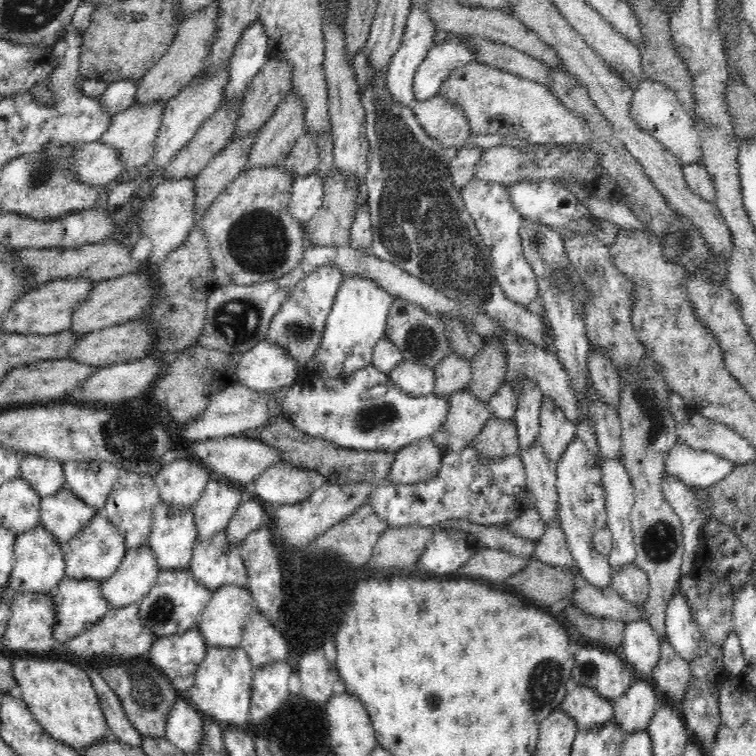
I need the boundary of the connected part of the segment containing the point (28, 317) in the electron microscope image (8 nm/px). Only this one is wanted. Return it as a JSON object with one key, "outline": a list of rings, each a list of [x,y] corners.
{"outline":[[[66,278],[45,282],[22,295],[2,318],[2,330],[14,334],[53,335],[70,329],[76,308],[86,300],[94,284],[86,278]]]}

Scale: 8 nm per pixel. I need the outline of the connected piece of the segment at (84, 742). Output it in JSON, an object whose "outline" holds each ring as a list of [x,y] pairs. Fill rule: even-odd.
{"outline":[[[12,655],[9,659],[14,679],[20,687],[21,698],[32,711],[37,723],[53,739],[71,746],[76,752],[82,752],[84,748],[92,748],[91,744],[102,739],[113,738],[86,666],[43,656]]]}

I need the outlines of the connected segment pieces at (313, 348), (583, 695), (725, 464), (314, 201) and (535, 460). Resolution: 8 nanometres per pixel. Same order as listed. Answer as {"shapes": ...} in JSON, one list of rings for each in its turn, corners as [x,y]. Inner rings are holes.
{"shapes":[[[[319,264],[314,272],[295,287],[290,298],[280,307],[276,316],[273,316],[266,339],[288,351],[288,355],[296,363],[300,365],[307,363],[320,346],[325,322],[342,280],[344,280],[343,273],[337,266]]],[[[573,686],[563,698],[562,708],[576,723],[578,729],[589,730],[590,727],[601,727],[613,719],[613,703],[588,686]]],[[[679,441],[669,450],[665,473],[678,477],[691,488],[708,489],[724,480],[735,464],[707,450],[694,450]]],[[[316,172],[293,179],[289,210],[296,220],[308,222],[323,204],[322,178]]],[[[537,440],[532,446],[520,450],[519,455],[526,471],[528,504],[536,508],[547,525],[559,516],[556,462],[550,460]]]]}

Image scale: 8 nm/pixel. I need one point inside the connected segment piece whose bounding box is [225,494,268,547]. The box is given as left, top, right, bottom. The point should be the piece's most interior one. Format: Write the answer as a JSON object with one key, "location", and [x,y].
{"location":[249,516]}

